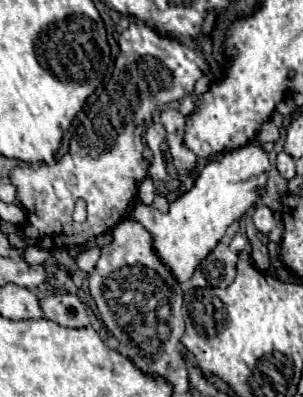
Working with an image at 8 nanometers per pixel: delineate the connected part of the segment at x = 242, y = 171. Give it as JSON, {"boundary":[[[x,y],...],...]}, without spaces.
{"boundary":[[[254,145],[226,151],[222,159],[210,161],[194,181],[194,187],[182,197],[170,203],[168,211],[162,213],[150,205],[138,205],[132,211],[132,219],[144,225],[152,235],[152,247],[160,257],[162,265],[174,275],[178,283],[192,277],[196,265],[216,247],[232,221],[240,219],[258,199],[270,171],[268,155]]]}

